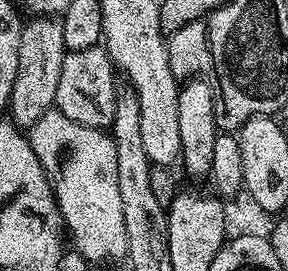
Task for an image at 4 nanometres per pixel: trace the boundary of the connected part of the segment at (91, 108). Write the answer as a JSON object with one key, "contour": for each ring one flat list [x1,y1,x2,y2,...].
{"contour":[[104,47,66,51,63,70,59,74,56,111,71,118,71,122,79,122,88,128,112,129,117,97,117,82,113,76,115,77,113,59,105,53]]}

